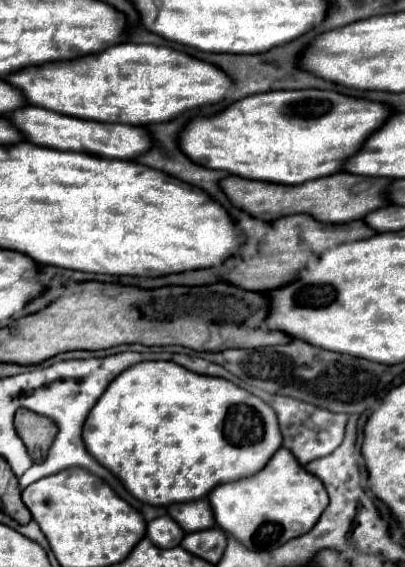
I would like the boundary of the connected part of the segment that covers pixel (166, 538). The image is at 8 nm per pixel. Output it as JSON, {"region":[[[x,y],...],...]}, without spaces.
{"region":[[[160,516],[148,522],[148,538],[158,548],[174,548],[184,538],[184,530],[170,516]]]}

